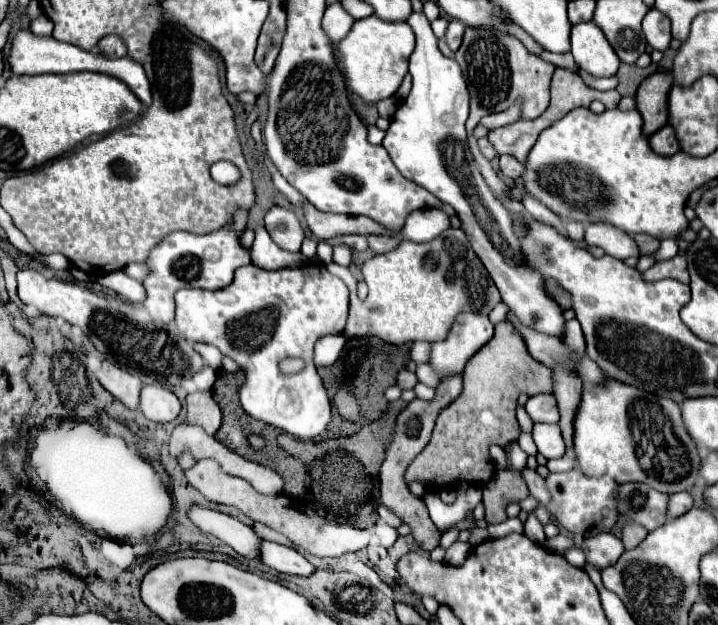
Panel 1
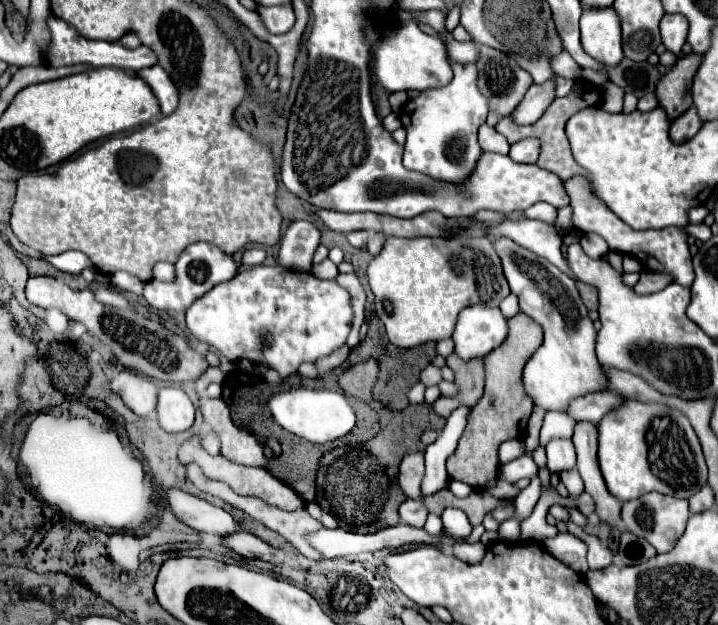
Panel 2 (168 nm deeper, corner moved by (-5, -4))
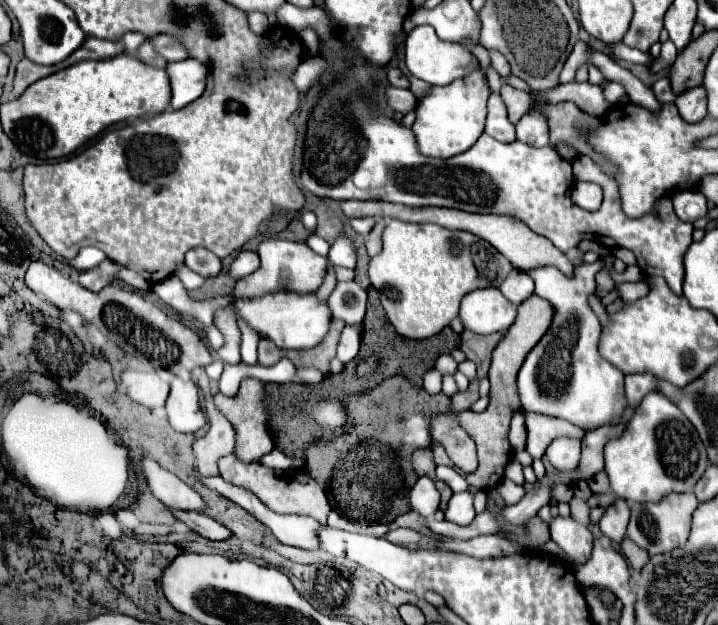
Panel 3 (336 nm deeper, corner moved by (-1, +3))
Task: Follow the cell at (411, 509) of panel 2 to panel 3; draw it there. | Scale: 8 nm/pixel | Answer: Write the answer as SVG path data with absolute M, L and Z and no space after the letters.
M420 477L410 493L410 505L414 511L418 511L422 517L432 519L434 513L440 507L440 493L434 485L432 477Z

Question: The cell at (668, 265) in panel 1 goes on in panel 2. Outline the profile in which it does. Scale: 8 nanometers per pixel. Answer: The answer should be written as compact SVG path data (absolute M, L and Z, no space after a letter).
M640 272L640 280L634 286L638 294L654 294L672 284L674 278L670 274L660 274L660 272Z

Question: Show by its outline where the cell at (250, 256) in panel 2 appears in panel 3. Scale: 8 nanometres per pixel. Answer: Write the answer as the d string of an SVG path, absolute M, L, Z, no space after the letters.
M240 251L238 257L230 265L230 275L234 277L234 281L240 281L240 279L256 273L258 269L260 269L258 253L254 253L254 251Z

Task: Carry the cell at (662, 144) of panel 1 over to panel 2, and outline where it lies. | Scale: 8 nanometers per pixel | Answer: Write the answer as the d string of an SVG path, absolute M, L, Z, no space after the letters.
M690 108L688 112L684 112L684 116L680 116L680 118L676 118L672 122L672 126L670 126L670 138L672 138L672 142L682 144L682 142L694 138L700 128L702 128L702 120L698 120L696 110Z

